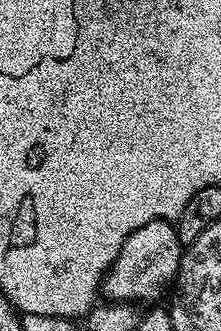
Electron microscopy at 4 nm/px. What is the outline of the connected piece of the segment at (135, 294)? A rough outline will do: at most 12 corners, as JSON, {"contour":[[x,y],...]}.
{"contour":[[172,221],[141,226],[101,288],[115,302],[155,300],[185,255]]}

